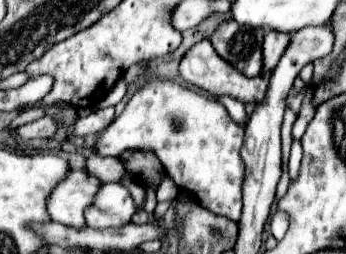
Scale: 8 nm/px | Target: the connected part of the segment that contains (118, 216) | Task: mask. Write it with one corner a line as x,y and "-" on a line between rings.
106,183
96,193
92,207
84,209
86,225
94,229
106,227
122,227
130,223
132,215
136,213
136,205
126,187
120,183

